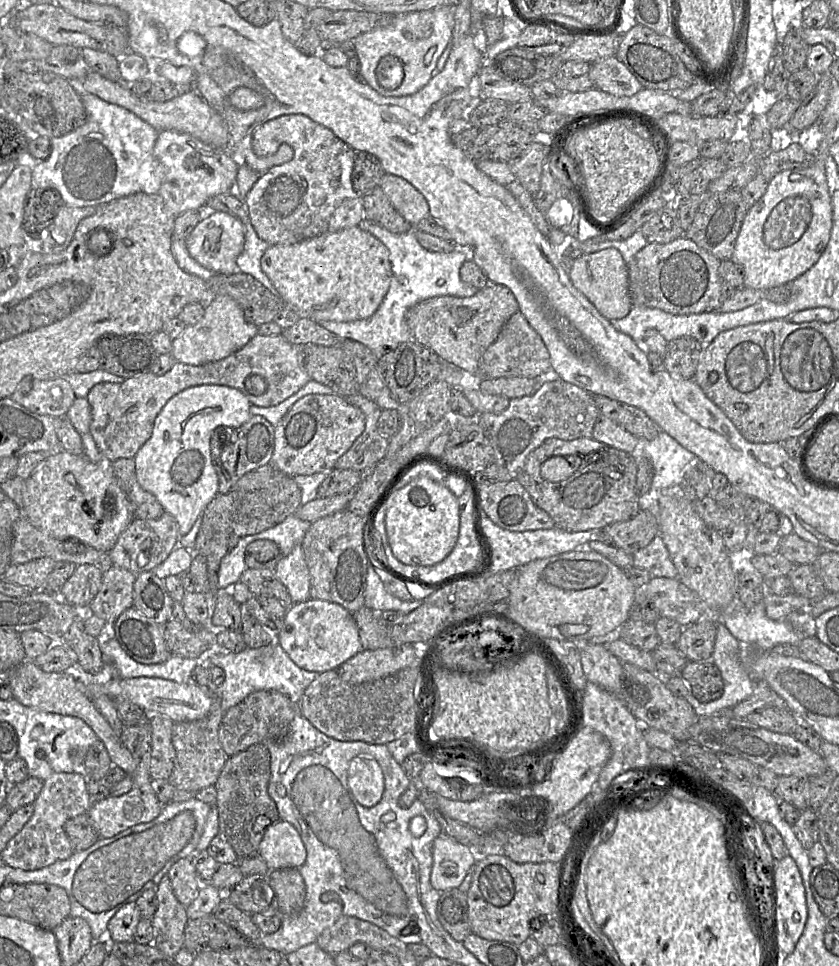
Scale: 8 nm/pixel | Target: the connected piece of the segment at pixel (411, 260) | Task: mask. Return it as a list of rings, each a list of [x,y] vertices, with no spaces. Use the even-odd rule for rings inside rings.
[[[363,220],[361,225],[364,230],[380,240],[389,250],[392,278],[388,292],[377,311],[366,319],[318,323],[337,335],[340,340],[350,339],[367,346],[378,360],[380,356],[401,343],[413,340],[405,321],[406,312],[410,307],[422,300],[437,296],[470,297],[479,289],[463,282],[459,275],[463,263],[470,260],[468,251],[457,247],[448,253],[428,251],[419,244],[415,228],[414,231],[396,234],[370,221]]]

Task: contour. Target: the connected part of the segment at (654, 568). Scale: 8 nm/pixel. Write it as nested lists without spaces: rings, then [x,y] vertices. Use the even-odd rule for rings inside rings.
[[[659,534],[646,547],[633,554],[633,566],[648,571],[652,577],[678,579],[677,569]]]

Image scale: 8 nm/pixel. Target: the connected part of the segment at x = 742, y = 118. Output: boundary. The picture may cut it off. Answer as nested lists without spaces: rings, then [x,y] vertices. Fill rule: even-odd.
[[[757,86],[753,97],[746,108],[738,113],[735,133],[730,141],[747,141],[748,126],[752,117],[762,117],[779,100],[783,99],[775,90],[767,91],[763,86]]]

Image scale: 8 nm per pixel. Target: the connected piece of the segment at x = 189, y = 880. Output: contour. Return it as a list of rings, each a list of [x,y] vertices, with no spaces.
[[[190,858],[175,862],[168,872],[172,891],[177,900],[188,907],[201,889],[201,881]]]

